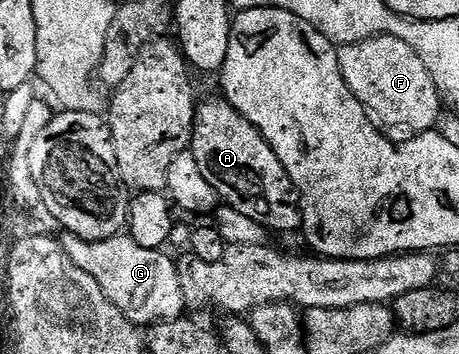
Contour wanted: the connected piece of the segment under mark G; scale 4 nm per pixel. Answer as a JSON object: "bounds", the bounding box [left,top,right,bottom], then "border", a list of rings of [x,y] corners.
{"bounds":[59,233,185,327],"border":[[[64,233],[59,238],[60,246],[102,287],[102,295],[122,311],[122,315],[133,325],[137,327],[148,327],[158,321],[169,321],[175,317],[181,316],[185,312],[184,296],[182,295],[182,283],[180,282],[180,270],[175,260],[171,261],[167,257],[167,252],[150,247],[138,247],[134,239],[127,235],[117,235],[106,239],[105,241],[87,241],[73,233]]]}

